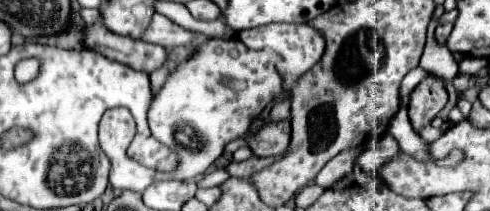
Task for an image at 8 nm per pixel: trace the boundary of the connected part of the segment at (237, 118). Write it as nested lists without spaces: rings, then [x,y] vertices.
[[[211,38],[191,60],[169,74],[151,102],[149,128],[159,134],[165,146],[177,150],[179,168],[175,170],[175,180],[203,176],[209,164],[223,154],[225,144],[243,136],[265,104],[283,92],[275,62],[277,56],[269,50],[249,50],[237,38]]]

